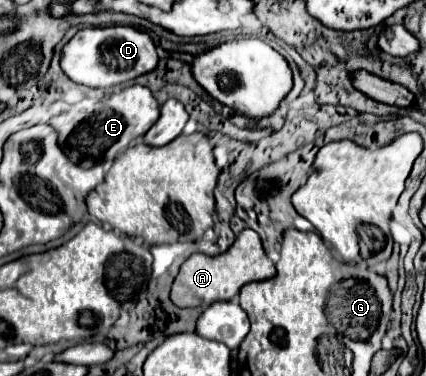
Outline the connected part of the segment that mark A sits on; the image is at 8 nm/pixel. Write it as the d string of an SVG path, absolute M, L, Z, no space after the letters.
M247 228L235 238L233 246L219 256L207 256L207 254L189 256L181 264L179 274L173 282L171 300L179 308L197 308L197 306L207 308L217 300L233 300L239 294L241 286L245 286L247 282L267 280L273 274L275 274L275 264L267 258L267 254L261 246L259 234L251 228Z

